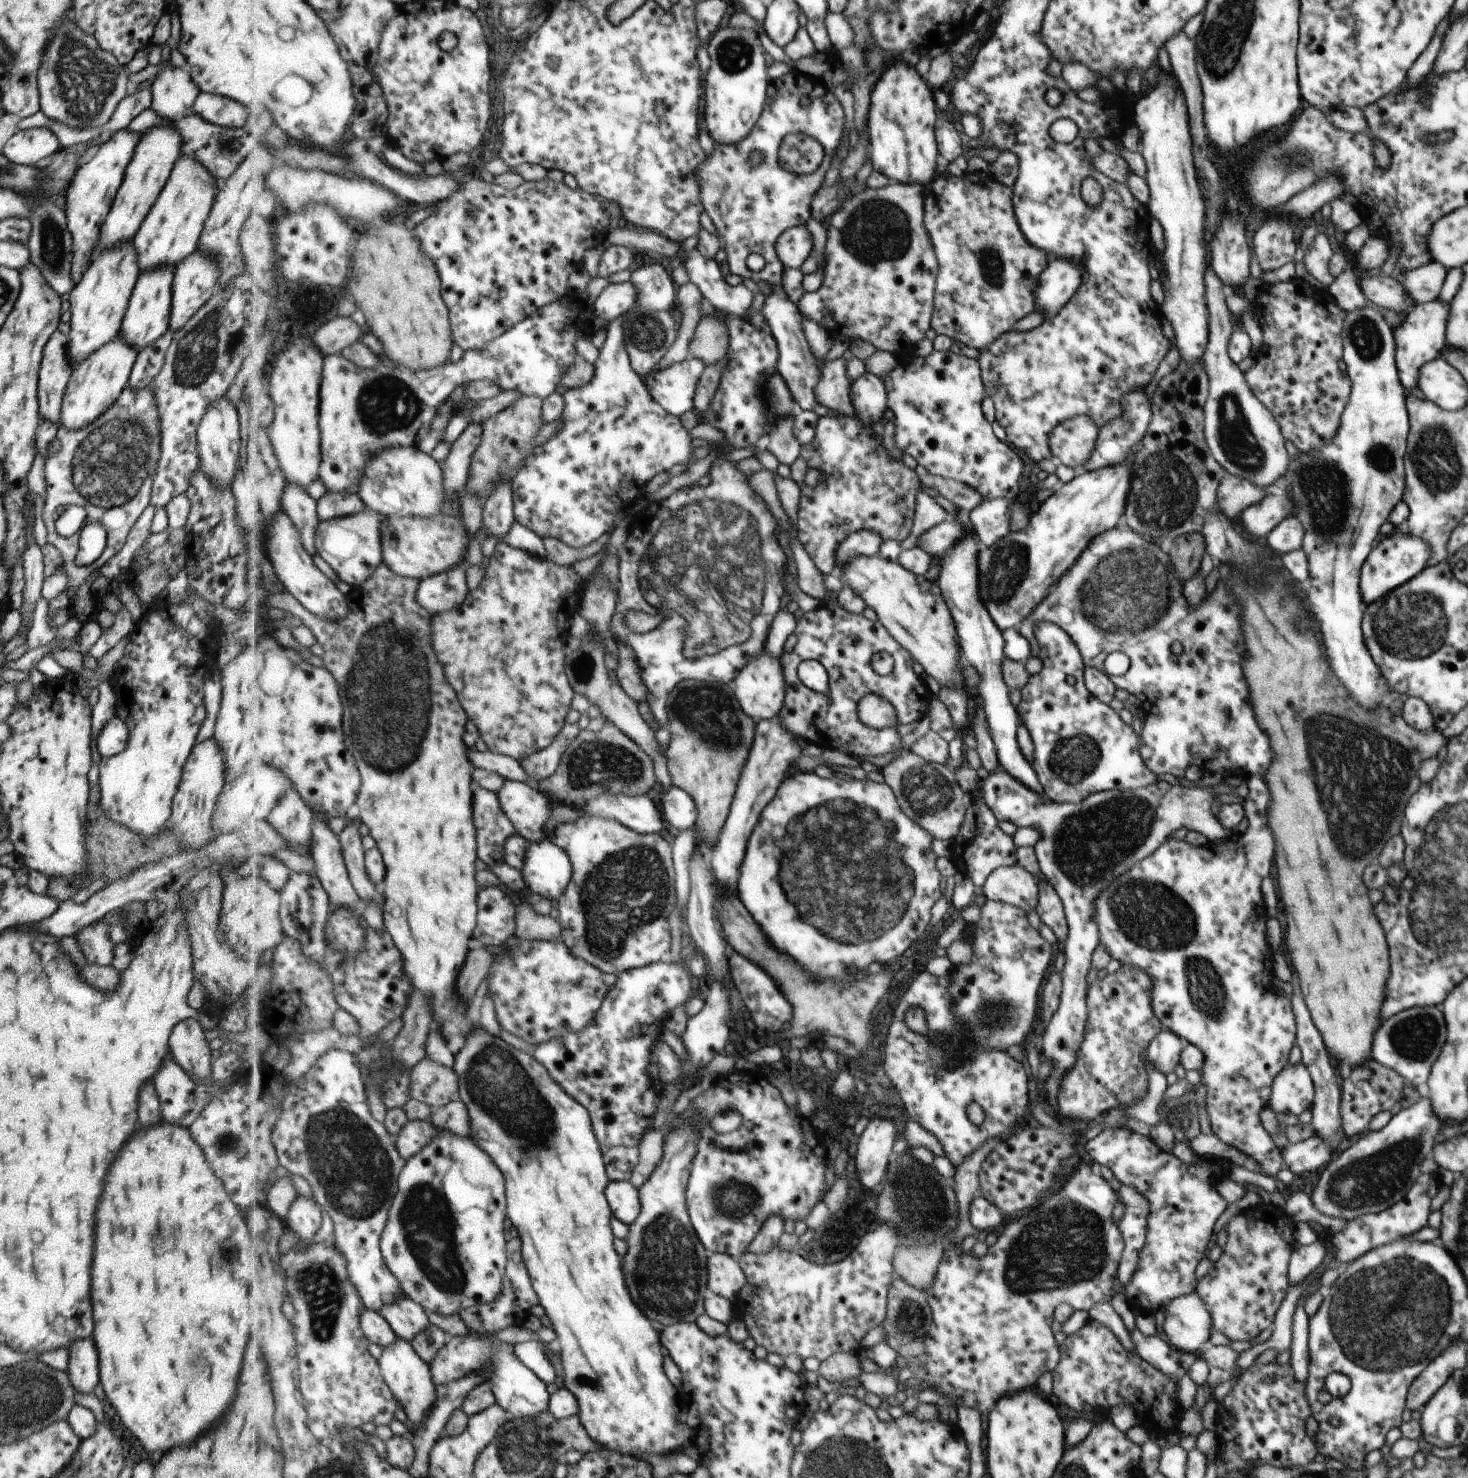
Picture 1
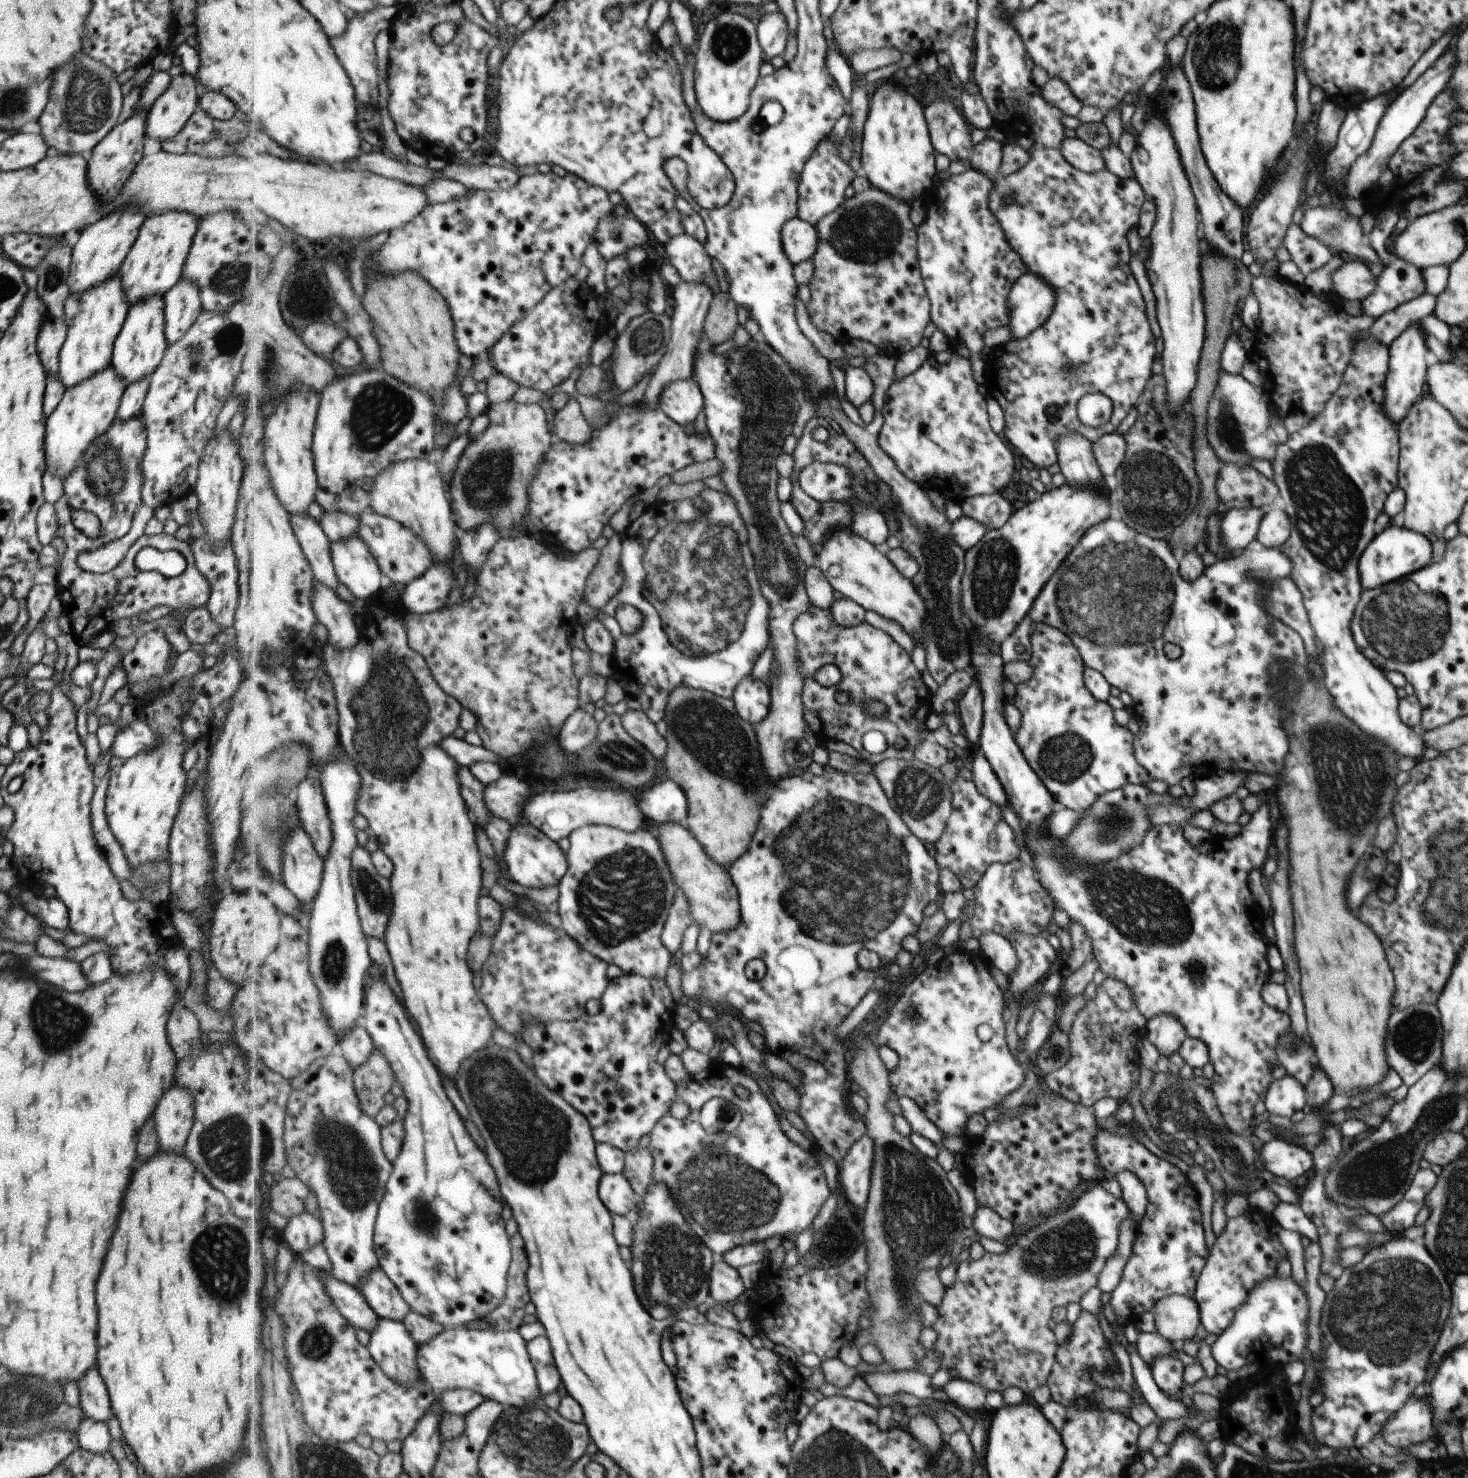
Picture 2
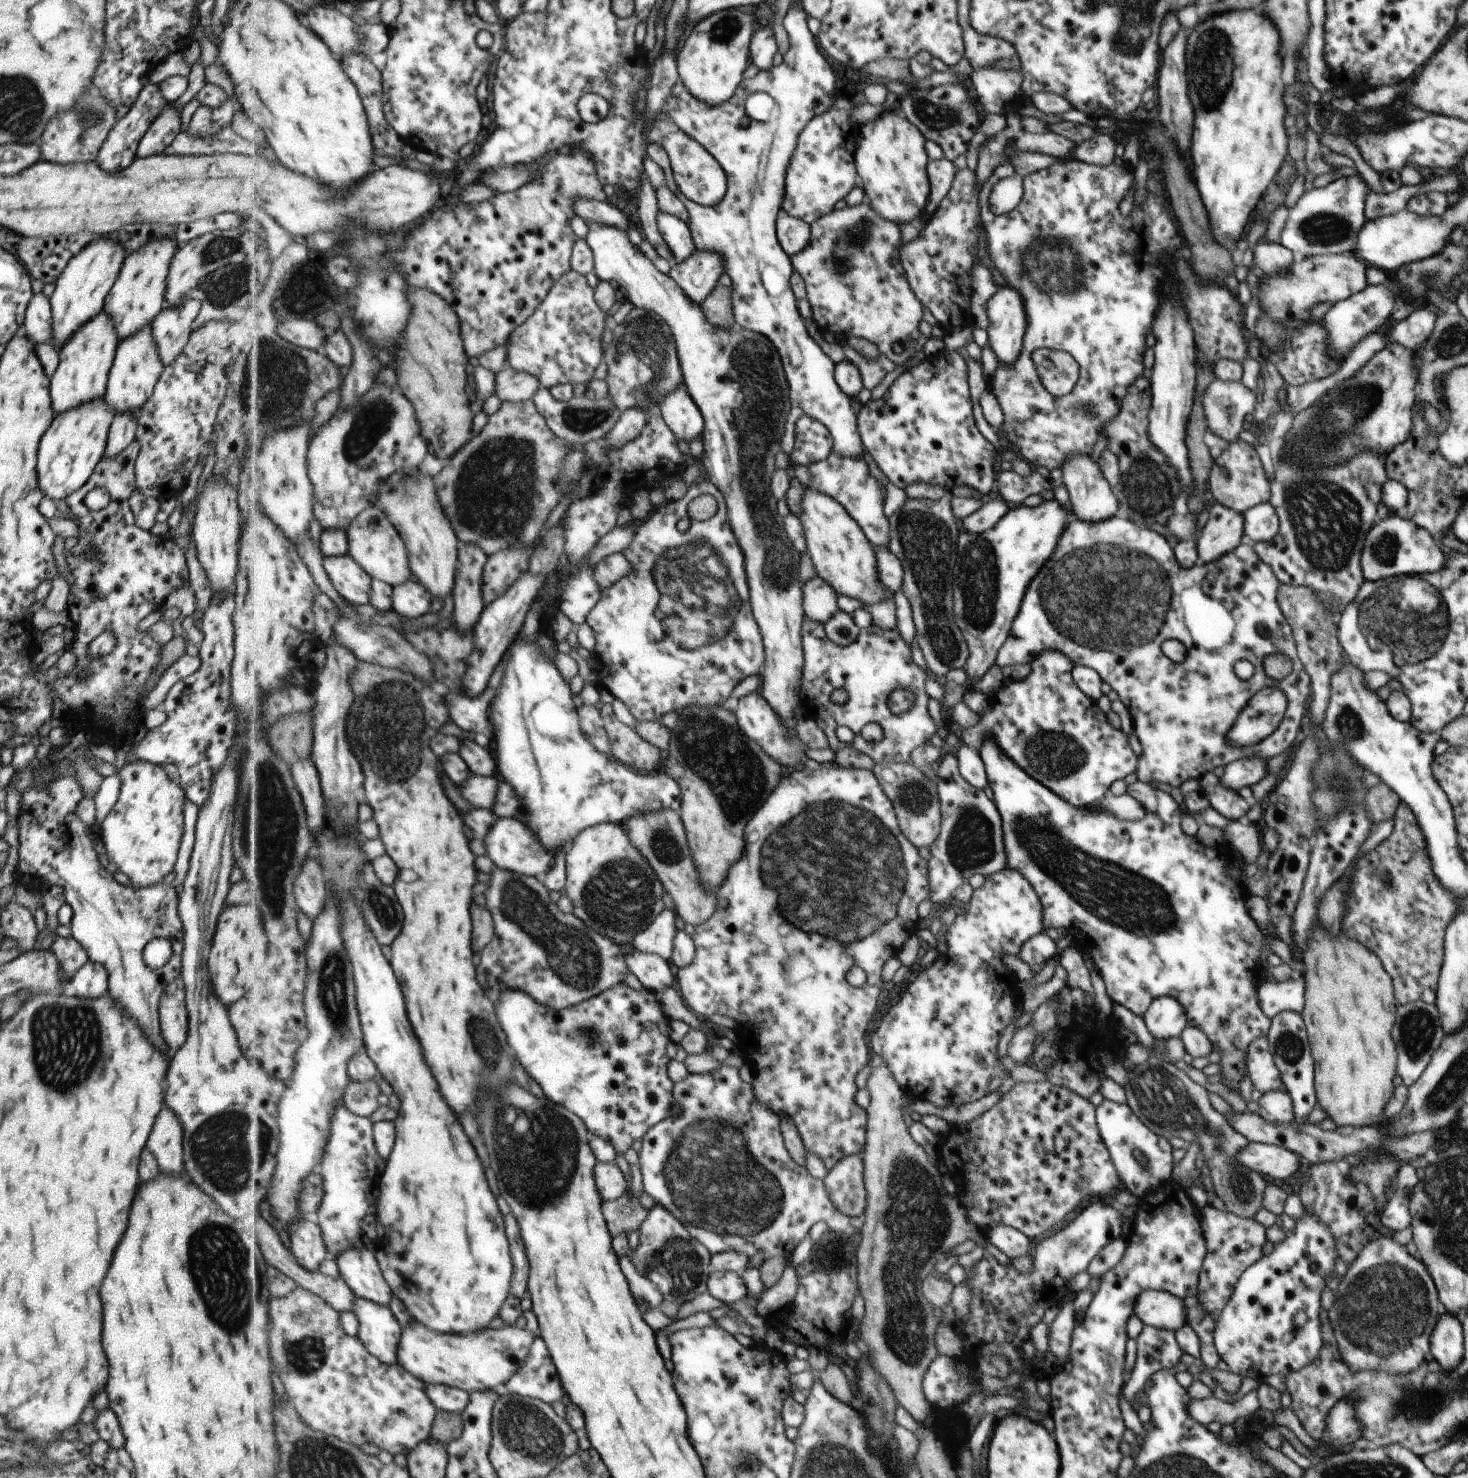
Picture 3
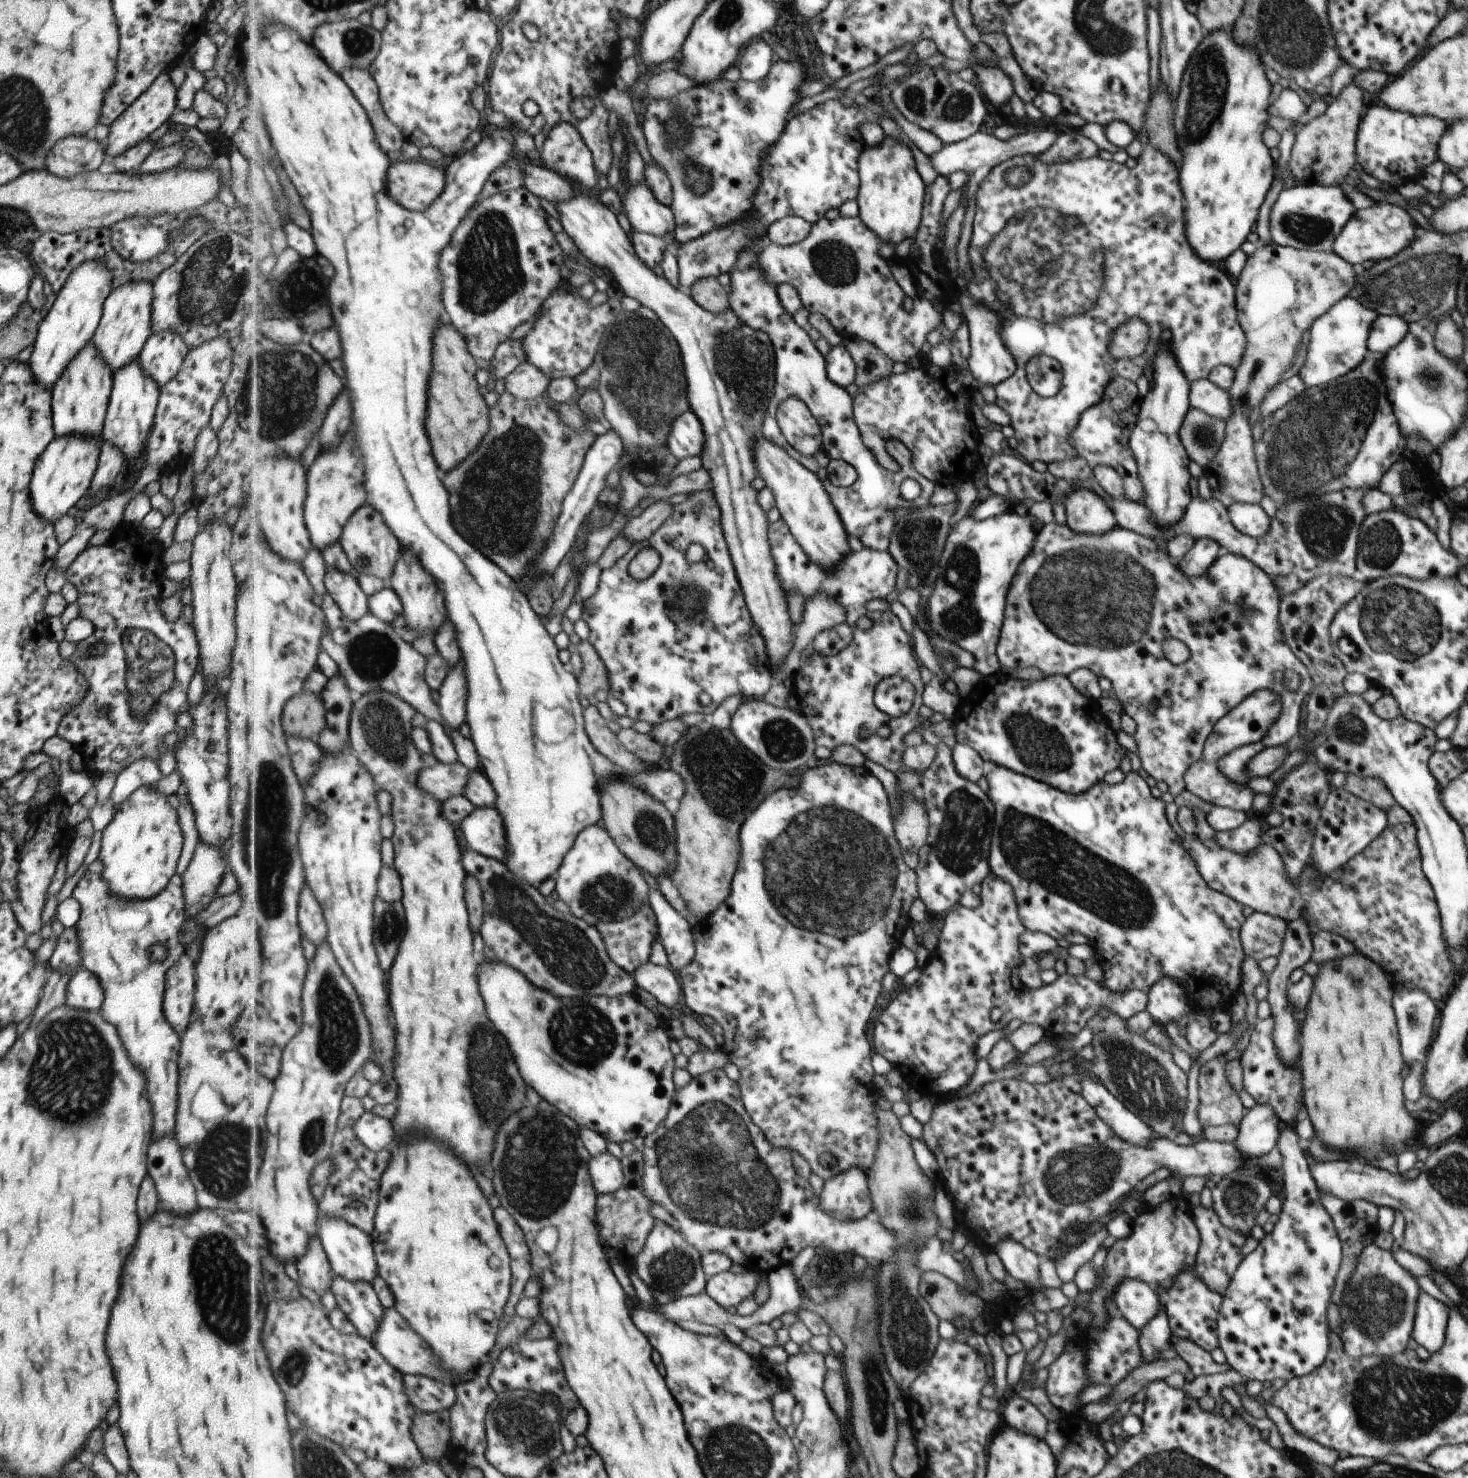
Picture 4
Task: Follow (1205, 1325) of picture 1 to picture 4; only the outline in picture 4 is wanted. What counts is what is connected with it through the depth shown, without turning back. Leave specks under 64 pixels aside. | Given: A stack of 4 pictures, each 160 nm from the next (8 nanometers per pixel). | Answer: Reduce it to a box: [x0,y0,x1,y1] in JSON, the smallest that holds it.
[1111,1278,1160,1335]

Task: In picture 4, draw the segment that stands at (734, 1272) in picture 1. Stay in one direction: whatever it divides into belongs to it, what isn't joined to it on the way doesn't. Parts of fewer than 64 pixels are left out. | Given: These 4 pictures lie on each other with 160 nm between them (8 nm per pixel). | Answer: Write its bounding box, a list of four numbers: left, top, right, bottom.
[706,1271,759,1308]

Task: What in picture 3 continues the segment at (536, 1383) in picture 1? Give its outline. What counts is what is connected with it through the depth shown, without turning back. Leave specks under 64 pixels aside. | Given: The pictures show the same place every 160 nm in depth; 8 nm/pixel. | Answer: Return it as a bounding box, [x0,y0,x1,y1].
[399,1321,537,1394]

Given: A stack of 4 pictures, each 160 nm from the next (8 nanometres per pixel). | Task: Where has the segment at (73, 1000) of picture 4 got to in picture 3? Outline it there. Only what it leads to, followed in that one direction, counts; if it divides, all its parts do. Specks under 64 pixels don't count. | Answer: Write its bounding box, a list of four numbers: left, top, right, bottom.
[68,960,108,999]

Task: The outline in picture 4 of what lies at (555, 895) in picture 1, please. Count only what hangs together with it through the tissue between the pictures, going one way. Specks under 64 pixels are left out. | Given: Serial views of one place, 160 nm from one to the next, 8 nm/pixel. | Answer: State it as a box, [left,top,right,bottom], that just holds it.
[463,807,507,860]

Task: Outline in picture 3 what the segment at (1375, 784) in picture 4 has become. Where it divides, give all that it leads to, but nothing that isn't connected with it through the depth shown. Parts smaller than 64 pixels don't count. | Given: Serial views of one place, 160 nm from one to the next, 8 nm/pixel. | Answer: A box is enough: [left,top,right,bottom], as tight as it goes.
[1364,783,1399,822]

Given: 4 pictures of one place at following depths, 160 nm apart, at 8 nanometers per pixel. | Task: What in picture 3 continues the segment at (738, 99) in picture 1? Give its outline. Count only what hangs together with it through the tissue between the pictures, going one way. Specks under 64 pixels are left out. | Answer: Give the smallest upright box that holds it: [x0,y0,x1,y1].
[677,8,755,106]

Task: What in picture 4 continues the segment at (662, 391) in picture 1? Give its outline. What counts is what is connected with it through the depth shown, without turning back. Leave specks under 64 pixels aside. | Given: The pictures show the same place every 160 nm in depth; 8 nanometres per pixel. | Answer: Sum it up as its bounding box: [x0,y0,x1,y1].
[667,408,706,460]

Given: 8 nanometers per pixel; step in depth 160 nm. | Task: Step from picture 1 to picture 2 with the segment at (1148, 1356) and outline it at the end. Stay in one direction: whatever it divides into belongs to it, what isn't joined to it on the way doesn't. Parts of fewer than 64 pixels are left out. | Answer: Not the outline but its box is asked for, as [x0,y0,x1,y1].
[1150,1355,1184,1398]

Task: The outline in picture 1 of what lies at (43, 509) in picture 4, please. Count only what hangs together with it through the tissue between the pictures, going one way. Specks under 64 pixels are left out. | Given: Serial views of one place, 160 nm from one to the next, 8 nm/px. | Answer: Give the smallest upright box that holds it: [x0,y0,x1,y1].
[59,332,138,430]

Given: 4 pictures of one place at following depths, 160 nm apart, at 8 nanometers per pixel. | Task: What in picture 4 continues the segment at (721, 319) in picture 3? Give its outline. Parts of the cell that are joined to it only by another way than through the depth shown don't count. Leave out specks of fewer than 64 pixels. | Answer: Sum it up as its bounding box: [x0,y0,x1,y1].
[690,278,730,314]

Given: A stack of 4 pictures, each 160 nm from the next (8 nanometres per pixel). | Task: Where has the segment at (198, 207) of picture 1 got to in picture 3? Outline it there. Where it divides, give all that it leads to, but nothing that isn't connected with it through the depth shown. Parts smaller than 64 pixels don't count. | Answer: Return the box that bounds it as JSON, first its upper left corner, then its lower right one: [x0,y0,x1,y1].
[103,238,175,342]

